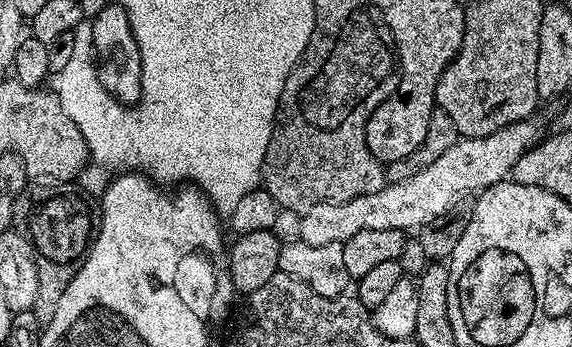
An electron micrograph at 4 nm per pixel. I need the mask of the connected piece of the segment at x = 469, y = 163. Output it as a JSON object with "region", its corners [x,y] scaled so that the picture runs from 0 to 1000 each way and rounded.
{"region":[[[921,343],[851,395],[808,395],[760,464],[719,496],[705,522],[684,519],[664,550],[629,562],[614,579],[563,579],[558,591],[547,591],[538,611],[526,617],[519,680],[531,700],[566,712],[566,700],[601,700],[629,666],[729,666],[783,611],[806,571],[801,568],[806,556],[827,559],[886,519],[899,496],[902,458],[939,415],[949,389],[951,378],[934,343]]]}

